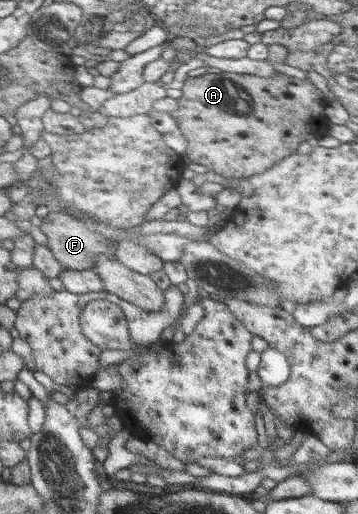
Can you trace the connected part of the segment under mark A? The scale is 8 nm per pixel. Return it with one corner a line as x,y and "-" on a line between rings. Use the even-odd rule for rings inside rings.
211,71
203,76
187,78
181,91
182,96
177,99
176,108
169,114
174,118
182,137
186,139
184,155
190,162
202,164
207,170
220,177
240,179
260,174
268,169
268,166
272,166
276,160
292,154
300,144
300,140
326,135
328,121
322,110
328,102
322,92
316,90
308,79
296,80
281,73
273,78
259,78
248,74

